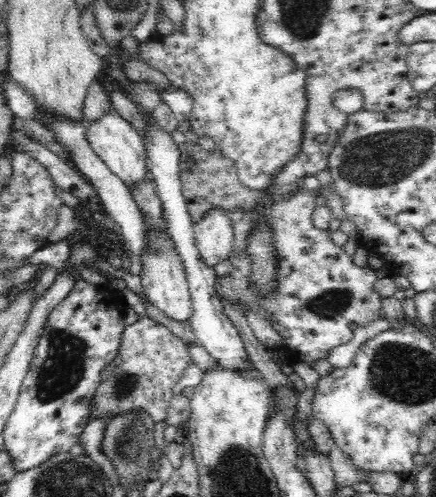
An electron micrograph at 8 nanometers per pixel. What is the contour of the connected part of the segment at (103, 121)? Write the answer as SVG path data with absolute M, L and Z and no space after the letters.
M108 109L100 120L87 124L86 141L94 153L106 164L106 167L122 179L122 183L129 188L136 188L149 172L146 147L140 134L114 109Z

